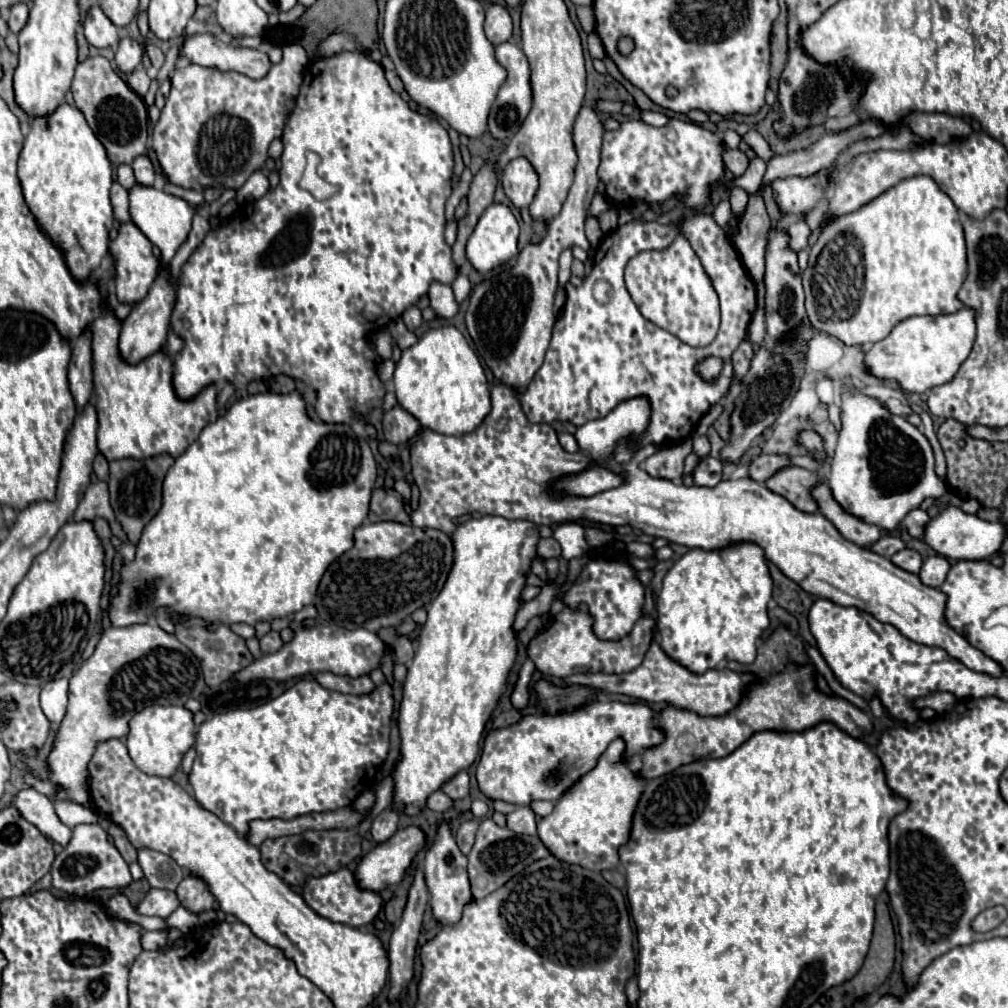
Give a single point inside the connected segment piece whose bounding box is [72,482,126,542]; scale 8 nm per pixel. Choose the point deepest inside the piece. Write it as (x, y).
(95, 504)

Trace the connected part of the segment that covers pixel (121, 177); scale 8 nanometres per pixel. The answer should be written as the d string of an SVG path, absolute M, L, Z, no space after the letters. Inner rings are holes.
M122 164L122 166L118 166L118 170L116 170L116 178L118 178L118 182L124 186L124 188L132 188L136 182L134 182L134 172L132 172L132 166L128 166L128 164Z

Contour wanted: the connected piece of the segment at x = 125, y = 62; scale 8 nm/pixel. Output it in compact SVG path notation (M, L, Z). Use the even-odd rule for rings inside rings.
M124 36L120 40L120 46L118 46L118 52L116 52L116 58L114 58L116 68L122 74L130 74L132 70L136 70L140 66L140 60L142 60L142 48L140 48L138 40Z

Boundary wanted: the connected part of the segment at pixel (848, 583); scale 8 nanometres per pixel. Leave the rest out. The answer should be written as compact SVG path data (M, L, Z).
M498 384L490 392L492 398L492 410L484 418L484 422L468 434L462 436L444 436L428 428L420 428L416 436L408 440L410 446L410 464L412 464L412 476L420 490L420 508L416 514L412 514L412 524L420 528L434 528L442 530L446 534L452 532L452 518L472 514L474 510L480 514L492 514L502 516L508 520L530 520L534 524L546 524L556 526L560 522L574 522L574 520L588 520L592 524L630 524L640 528L642 532L658 538L666 538L674 544L684 544L688 548L702 548L702 550L722 550L732 544L740 542L752 542L758 544L764 550L764 558L780 568L784 576L794 580L800 588L806 592L832 600L838 606L854 606L862 612L872 614L880 622L896 626L906 638L926 644L926 646L938 646L946 650L952 658L966 664L970 670L986 672L990 676L1002 676L1000 664L996 664L992 658L984 656L980 650L968 644L964 636L954 632L950 626L944 624L944 608L946 608L946 596L930 586L924 586L916 574L910 574L898 566L894 566L888 558L878 556L870 550L862 550L854 542L846 540L834 524L822 516L806 514L796 510L786 498L770 492L762 482L756 482L752 478L744 480L724 480L714 488L700 488L700 486L684 486L674 484L670 480L652 478L644 470L640 470L640 462L644 456L654 454L659 447L655 445L644 446L638 454L632 456L628 464L608 464L614 472L626 474L626 482L618 488L612 488L608 492L600 492L592 498L572 498L572 496L554 496L550 492L550 484L564 476L564 474L576 474L590 466L590 456L586 452L566 452L556 438L556 432L550 424L530 424L526 414L522 412L520 400L516 392L504 384Z

